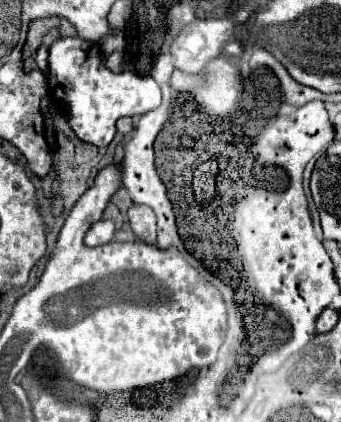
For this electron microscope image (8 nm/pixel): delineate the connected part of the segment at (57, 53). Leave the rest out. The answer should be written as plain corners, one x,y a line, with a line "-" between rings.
65,37
49,47
49,93
65,107
67,121
79,139
105,147
115,135
119,117
143,115
161,105
161,89
153,77
139,77
131,71
113,73
99,57
97,43
81,37

